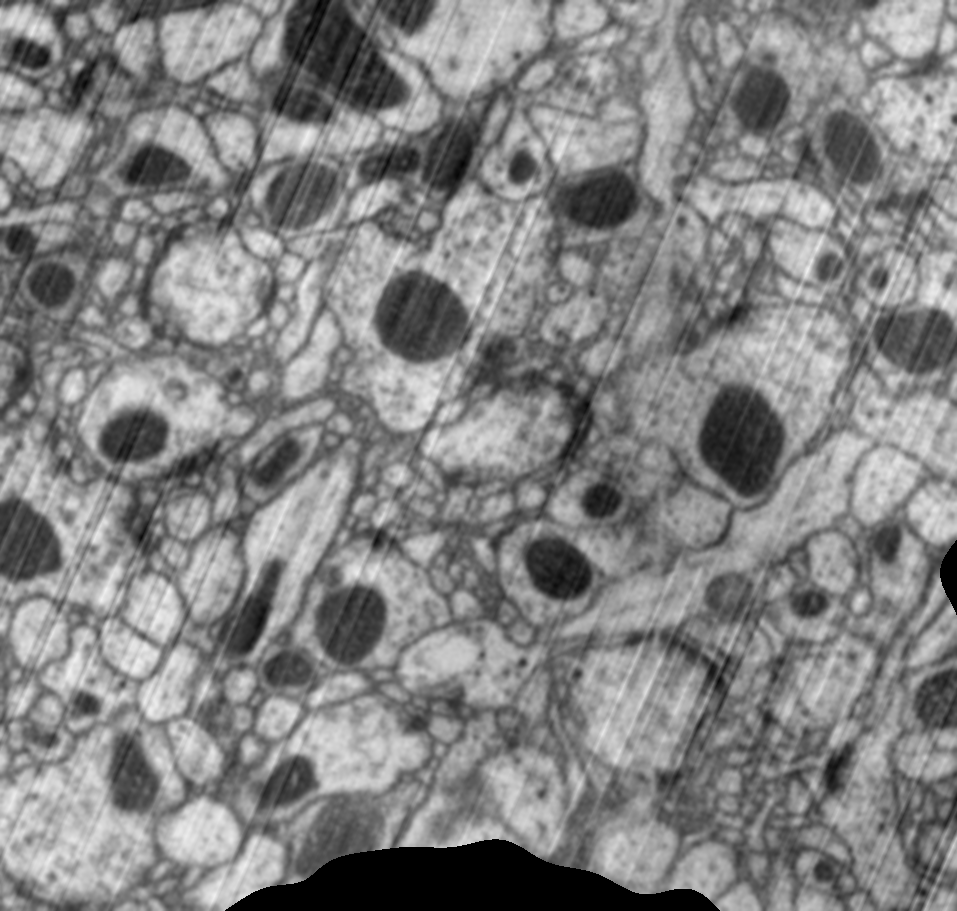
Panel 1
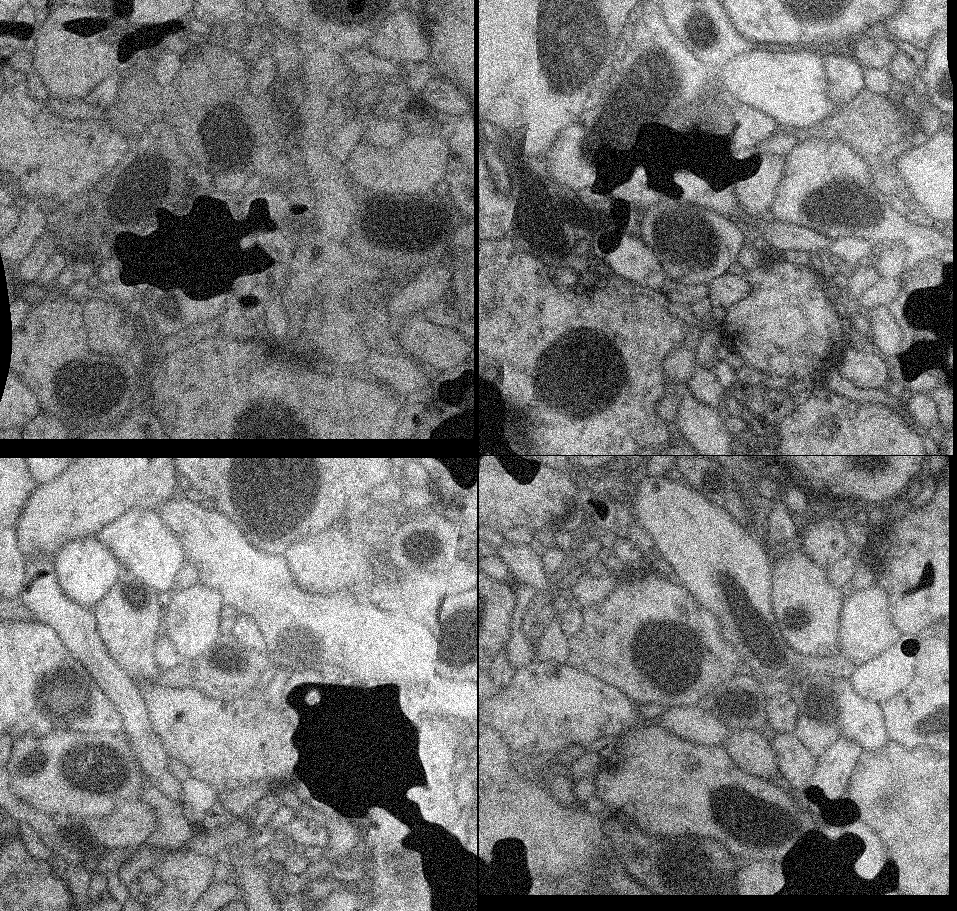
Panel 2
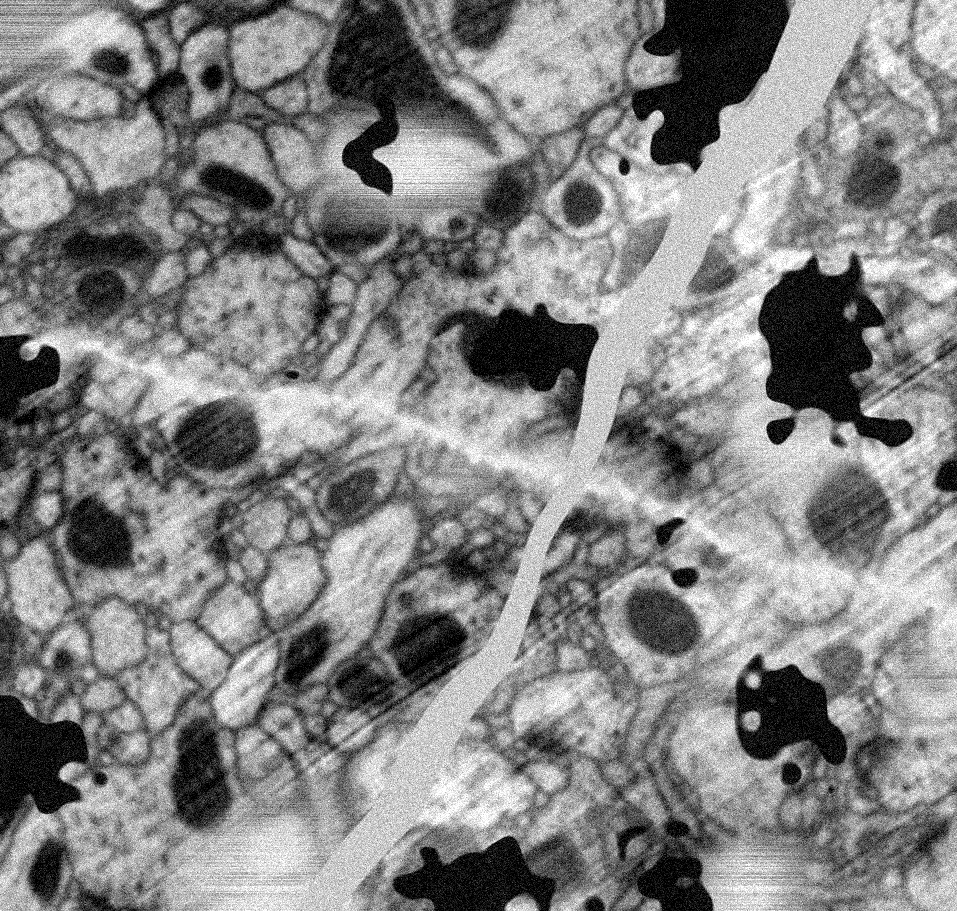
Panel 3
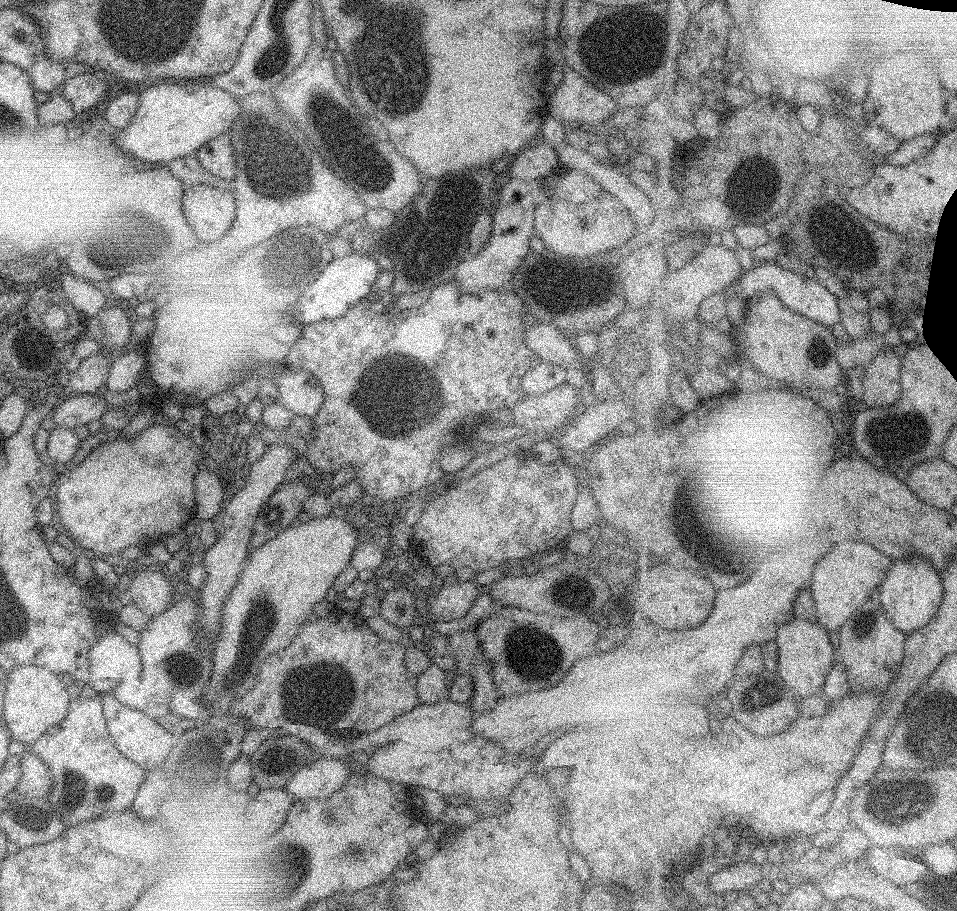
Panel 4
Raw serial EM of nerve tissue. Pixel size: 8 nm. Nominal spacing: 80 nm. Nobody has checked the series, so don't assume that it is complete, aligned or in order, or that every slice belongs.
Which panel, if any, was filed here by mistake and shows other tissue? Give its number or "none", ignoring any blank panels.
none

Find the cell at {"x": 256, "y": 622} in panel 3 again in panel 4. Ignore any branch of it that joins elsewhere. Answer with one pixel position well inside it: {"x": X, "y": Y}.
{"x": 114, "y": 666}

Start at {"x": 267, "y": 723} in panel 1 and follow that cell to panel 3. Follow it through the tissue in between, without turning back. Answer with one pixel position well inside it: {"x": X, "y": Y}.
{"x": 349, "y": 729}

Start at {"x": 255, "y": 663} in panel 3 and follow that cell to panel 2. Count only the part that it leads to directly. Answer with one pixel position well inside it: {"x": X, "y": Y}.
{"x": 858, "y": 719}

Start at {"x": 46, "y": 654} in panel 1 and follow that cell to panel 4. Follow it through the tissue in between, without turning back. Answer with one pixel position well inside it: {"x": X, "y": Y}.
{"x": 35, "y": 699}

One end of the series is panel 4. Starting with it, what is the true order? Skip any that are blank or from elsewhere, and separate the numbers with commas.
4, 2, 1, 3

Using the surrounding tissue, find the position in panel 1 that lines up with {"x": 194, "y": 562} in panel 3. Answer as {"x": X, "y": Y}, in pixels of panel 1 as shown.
{"x": 123, "y": 560}

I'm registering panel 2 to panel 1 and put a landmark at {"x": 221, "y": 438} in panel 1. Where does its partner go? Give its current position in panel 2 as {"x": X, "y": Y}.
{"x": 779, "y": 466}

